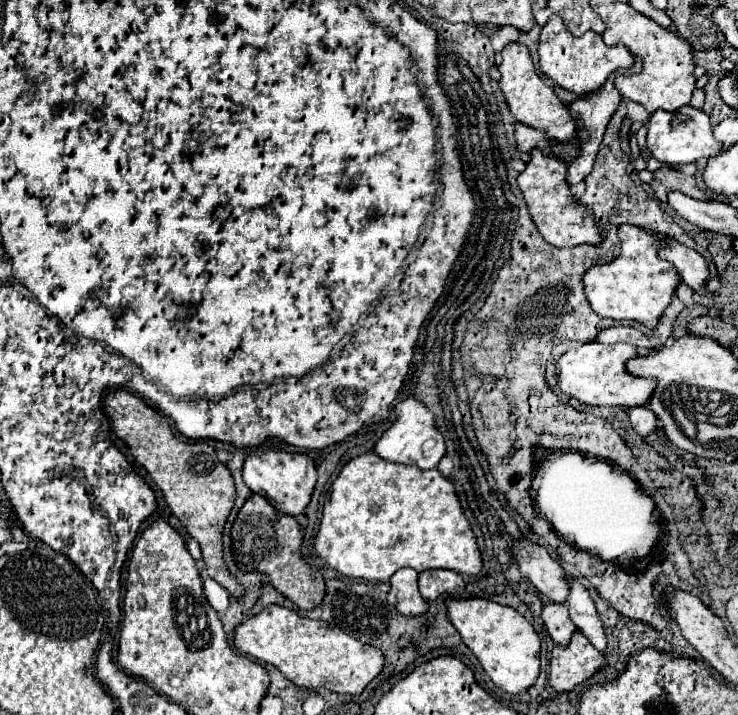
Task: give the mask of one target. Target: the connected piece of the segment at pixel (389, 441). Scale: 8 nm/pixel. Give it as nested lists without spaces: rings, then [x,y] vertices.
[[[413,397],[395,405],[395,413],[397,413],[397,421],[381,435],[373,453],[377,453],[379,457],[383,457],[391,463],[415,465],[419,469],[437,467],[439,459],[445,455],[445,441],[443,441],[443,435],[435,427],[433,413],[425,405],[415,401]]]

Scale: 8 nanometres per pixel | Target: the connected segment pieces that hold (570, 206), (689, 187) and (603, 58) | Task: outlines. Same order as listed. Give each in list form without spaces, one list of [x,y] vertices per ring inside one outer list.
[[[571,139],[565,143],[549,141],[549,147],[551,147],[553,157],[547,157],[539,149],[533,149],[529,153],[529,161],[527,161],[525,171],[521,171],[517,175],[517,185],[525,197],[529,215],[531,215],[537,231],[541,233],[541,237],[547,243],[551,243],[555,247],[573,247],[573,245],[581,245],[581,243],[591,243],[591,245],[601,243],[601,235],[595,227],[593,215],[575,201],[575,197],[571,195],[569,185],[565,181],[565,171],[567,171],[565,163],[571,163],[579,153],[577,139]]]
[[[663,163],[661,169],[653,171],[653,181],[649,183],[651,189],[655,191],[659,201],[667,201],[667,193],[671,189],[681,191],[693,199],[705,199],[705,193],[695,185],[695,179],[689,175],[683,175],[681,171],[669,167],[667,163]]]
[[[551,15],[539,35],[539,65],[541,71],[553,79],[559,87],[575,93],[575,95],[589,95],[595,93],[607,77],[617,69],[629,69],[635,63],[635,57],[627,51],[627,47],[617,45],[609,47],[601,39],[599,33],[587,31],[581,37],[575,37],[567,31],[563,19],[559,15]]]

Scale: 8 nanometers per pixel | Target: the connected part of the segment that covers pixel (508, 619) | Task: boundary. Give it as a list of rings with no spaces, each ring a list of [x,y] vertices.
[[[447,597],[447,599],[445,599],[445,605],[447,605],[449,621],[451,621],[453,627],[461,633],[463,643],[473,651],[473,655],[475,655],[475,657],[479,659],[479,663],[483,665],[485,673],[491,677],[491,681],[493,681],[501,691],[519,693],[521,689],[529,689],[529,687],[537,681],[541,645],[539,645],[539,637],[537,637],[535,629],[531,627],[531,623],[529,623],[523,615],[519,615],[513,607],[499,605],[499,603],[495,603],[495,601],[479,599],[479,597],[473,597],[473,599],[451,599],[451,597]]]

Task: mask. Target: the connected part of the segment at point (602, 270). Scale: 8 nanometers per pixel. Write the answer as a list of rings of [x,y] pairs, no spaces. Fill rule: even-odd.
[[[619,225],[617,235],[621,239],[621,255],[607,265],[593,265],[583,277],[583,287],[591,309],[601,317],[617,321],[637,321],[649,329],[657,325],[663,309],[669,305],[675,287],[679,283],[677,269],[657,257],[657,237],[635,225]]]

